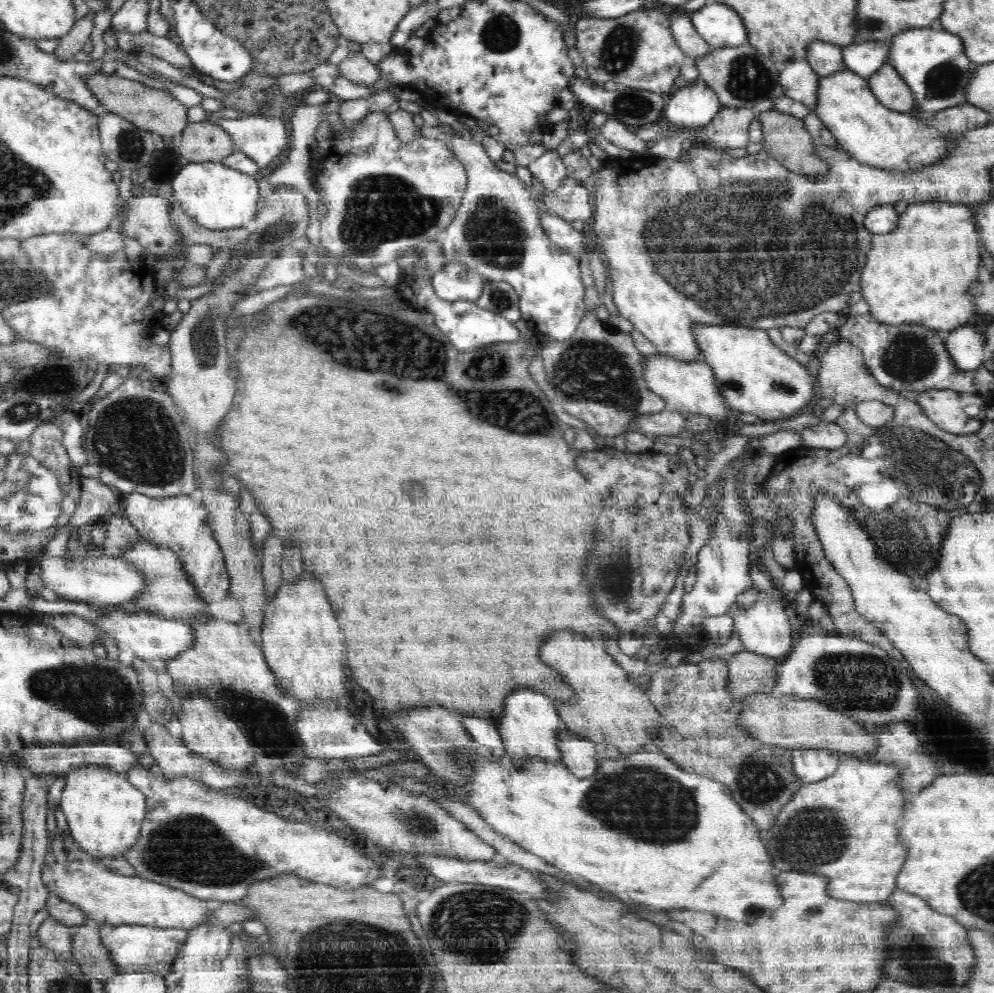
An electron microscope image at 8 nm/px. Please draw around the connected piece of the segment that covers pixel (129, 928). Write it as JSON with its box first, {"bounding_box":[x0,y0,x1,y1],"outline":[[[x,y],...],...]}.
{"bounding_box":[98,924,188,976],"outline":[[[122,924],[98,927],[102,944],[107,948],[109,958],[117,965],[120,973],[129,971],[146,971],[166,976],[170,972],[170,966],[179,947],[186,942],[188,929],[171,929],[139,924]]]}

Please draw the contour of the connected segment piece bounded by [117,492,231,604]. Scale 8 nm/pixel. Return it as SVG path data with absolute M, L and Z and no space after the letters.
M127 494L117 509L128 522L138 530L142 539L155 544L169 546L180 556L185 564L194 587L206 602L218 602L229 596L231 581L225 566L225 559L218 541L206 520L206 508L203 502L196 503L190 495L150 498L145 494Z

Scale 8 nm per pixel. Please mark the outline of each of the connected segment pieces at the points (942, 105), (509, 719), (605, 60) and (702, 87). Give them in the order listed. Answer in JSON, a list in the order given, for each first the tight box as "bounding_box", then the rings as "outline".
[{"bounding_box":[888,25,976,113],"outline":[[[933,25],[904,31],[889,42],[888,63],[894,65],[915,94],[920,110],[936,113],[938,110],[960,105],[966,100],[976,66],[966,56],[965,46],[957,34]]]},{"bounding_box":[497,689,564,769],"outline":[[[518,689],[505,698],[504,713],[497,722],[507,761],[520,769],[530,757],[547,762],[560,763],[561,751],[558,746],[559,730],[564,728],[563,720],[557,711],[557,702],[540,692]]]},{"bounding_box":[573,6,687,93],"outline":[[[650,6],[616,18],[577,18],[573,24],[575,47],[584,59],[589,82],[602,86],[612,81],[623,88],[669,93],[687,57],[673,38],[674,9],[669,11]]]},{"bounding_box":[664,80,722,130],"outline":[[[697,80],[696,82],[692,82],[691,85],[680,88],[668,100],[668,104],[666,104],[664,110],[664,116],[666,116],[664,120],[668,120],[668,124],[669,122],[676,124],[672,128],[678,128],[678,130],[681,130],[681,128],[696,128],[696,126],[702,126],[704,128],[704,124],[712,121],[712,118],[716,114],[719,114],[721,110],[722,107],[716,92],[703,81]]]}]

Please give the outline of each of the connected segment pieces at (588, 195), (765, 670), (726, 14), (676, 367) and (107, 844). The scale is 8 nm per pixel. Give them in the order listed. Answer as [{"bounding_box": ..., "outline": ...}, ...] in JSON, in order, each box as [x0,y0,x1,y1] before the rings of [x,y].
[{"bounding_box":[541,177,594,223],"outline":[[[566,177],[556,190],[544,188],[541,195],[541,209],[572,223],[588,221],[594,214],[592,192],[581,181]]]},{"bounding_box":[729,650,781,704],"outline":[[[748,650],[734,653],[729,660],[730,696],[741,704],[746,697],[758,693],[771,693],[776,689],[777,668],[781,659],[756,654]]]},{"bounding_box":[691,4,747,49],"outline":[[[725,4],[704,5],[693,12],[691,21],[698,34],[712,49],[740,46],[747,42],[741,15]]]},{"bounding_box":[644,354,730,420],"outline":[[[668,354],[646,356],[644,364],[645,383],[652,392],[665,400],[667,408],[686,414],[698,414],[712,420],[726,420],[730,416],[729,403],[721,397],[716,378],[710,365],[698,361],[678,361]]]},{"bounding_box":[60,763,147,861],"outline":[[[87,763],[86,766],[75,767],[63,777],[66,786],[60,806],[72,839],[84,852],[105,861],[112,856],[123,856],[130,846],[138,843],[138,834],[147,814],[147,798],[129,781],[126,772]]]}]

